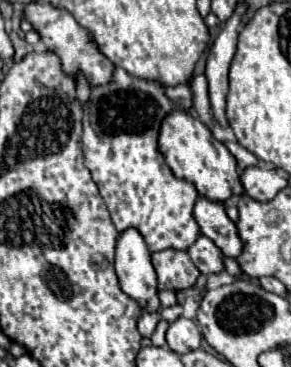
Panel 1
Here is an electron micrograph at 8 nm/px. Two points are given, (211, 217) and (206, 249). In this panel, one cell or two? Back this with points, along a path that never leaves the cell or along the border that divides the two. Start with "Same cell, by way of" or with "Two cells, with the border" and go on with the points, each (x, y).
Two cells, with the border (201, 234), (204, 234), (205, 236), (211, 238), (211, 240), (215, 242), (215, 244), (221, 249), (221, 252), (224, 254), (224, 257)

